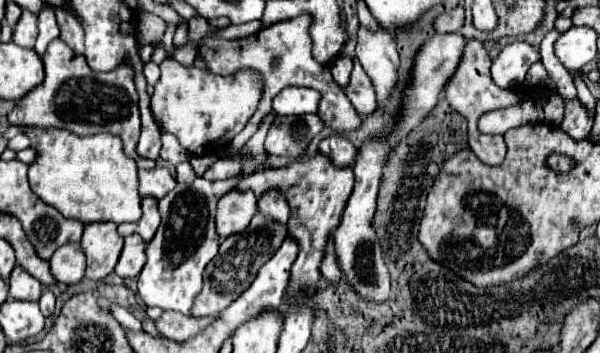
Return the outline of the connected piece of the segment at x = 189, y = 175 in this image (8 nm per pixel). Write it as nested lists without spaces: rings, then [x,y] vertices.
[[[180,162],[180,164],[176,164],[176,180],[178,180],[178,182],[190,184],[190,180],[194,180],[194,178],[196,178],[196,174],[194,174],[190,162]]]

